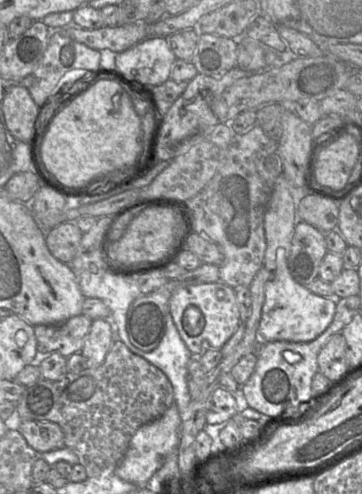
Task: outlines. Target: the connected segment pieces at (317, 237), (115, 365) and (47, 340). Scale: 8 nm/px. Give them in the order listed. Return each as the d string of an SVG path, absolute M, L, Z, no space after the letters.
M298 221L288 256L292 278L308 287L318 278L321 262L327 252L325 233L304 221Z
M116 338L99 367L85 368L78 373L68 372L59 380L40 377L34 384L26 386L16 403L15 420L57 423L63 430L65 446L78 457L79 464L84 467L88 478L98 478L114 474L137 429L162 416L173 403L173 386L163 371L132 353Z
M80 314L59 324L34 326L39 357L52 352L58 352L66 358L81 353L91 324L90 318Z

